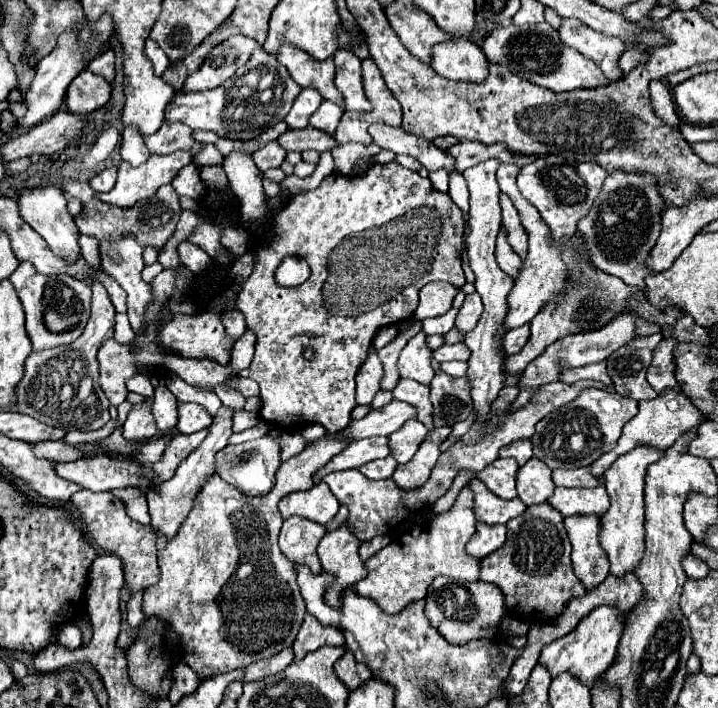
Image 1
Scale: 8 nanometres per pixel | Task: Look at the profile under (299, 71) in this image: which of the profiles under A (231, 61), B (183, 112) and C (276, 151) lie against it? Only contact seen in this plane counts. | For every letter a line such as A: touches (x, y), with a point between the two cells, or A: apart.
A: apart
B: touches (288, 72)
C: apart

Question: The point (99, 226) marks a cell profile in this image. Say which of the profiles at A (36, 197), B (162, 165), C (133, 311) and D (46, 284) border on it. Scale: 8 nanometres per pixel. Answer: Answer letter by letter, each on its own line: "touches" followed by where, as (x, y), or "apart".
A: touches (76, 226)
B: touches (131, 205)
C: touches (124, 236)
D: apart

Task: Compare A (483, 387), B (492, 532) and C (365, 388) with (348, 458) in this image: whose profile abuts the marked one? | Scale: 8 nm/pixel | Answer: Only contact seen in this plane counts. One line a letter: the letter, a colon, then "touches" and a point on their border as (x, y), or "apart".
A: apart
B: apart
C: apart

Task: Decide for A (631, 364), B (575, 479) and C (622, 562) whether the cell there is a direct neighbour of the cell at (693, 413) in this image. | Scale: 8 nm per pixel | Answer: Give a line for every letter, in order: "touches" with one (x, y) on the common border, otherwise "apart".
A: touches (648, 399)
B: touches (593, 473)
C: touches (631, 449)

